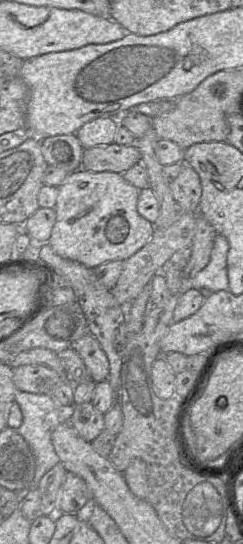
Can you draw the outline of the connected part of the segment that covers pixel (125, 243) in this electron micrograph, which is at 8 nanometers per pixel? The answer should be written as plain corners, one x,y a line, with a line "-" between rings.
83,168
71,172
58,187
54,207
56,221
48,244
61,257
79,262
91,269
108,261
125,261
145,246
154,233
154,224
137,210
139,191
119,173
91,172

